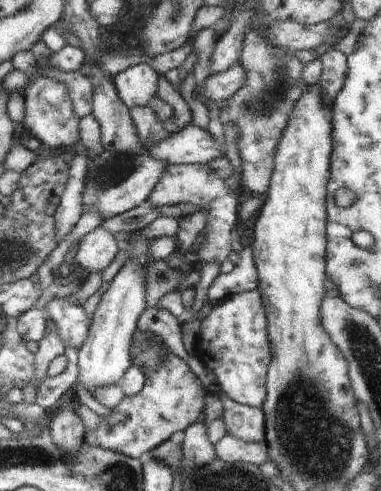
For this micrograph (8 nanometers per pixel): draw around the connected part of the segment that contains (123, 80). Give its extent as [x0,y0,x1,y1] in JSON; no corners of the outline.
[113,63,159,109]

